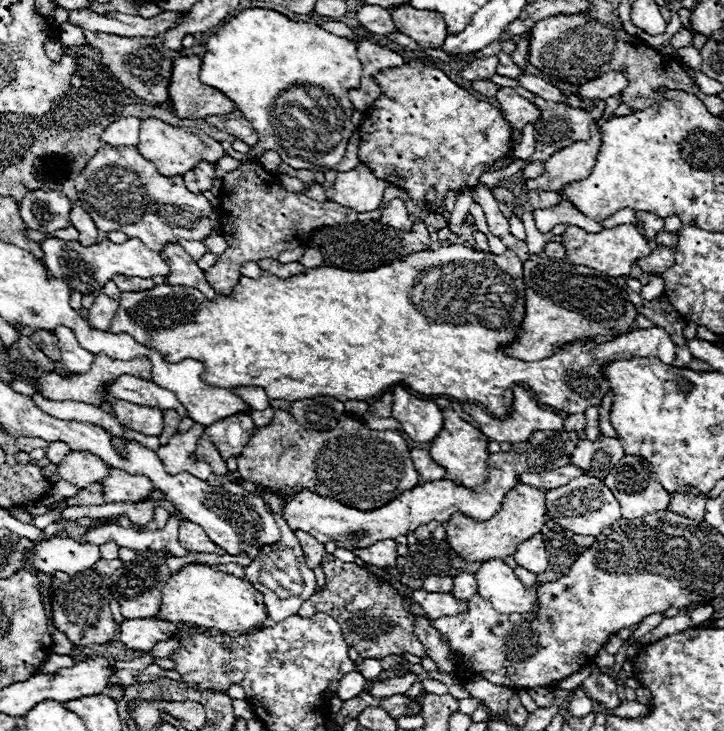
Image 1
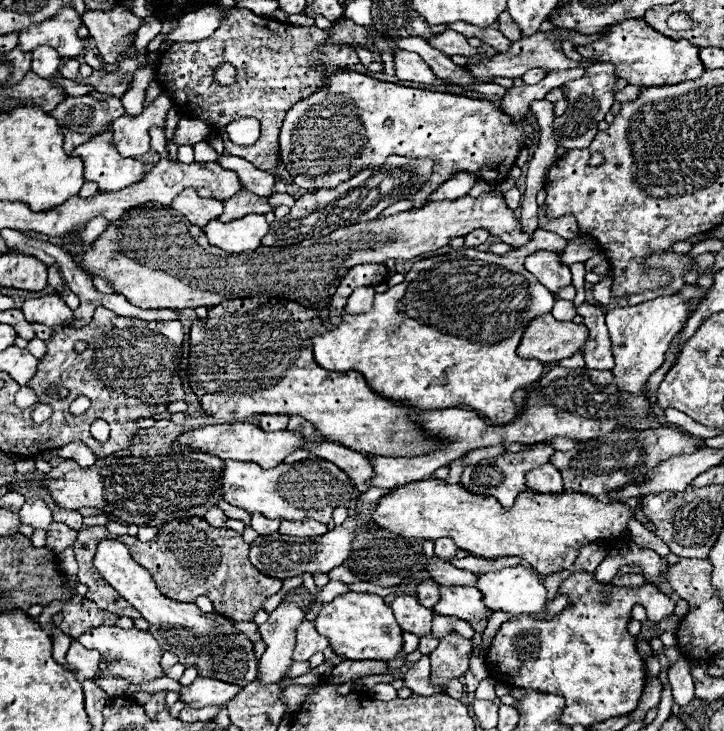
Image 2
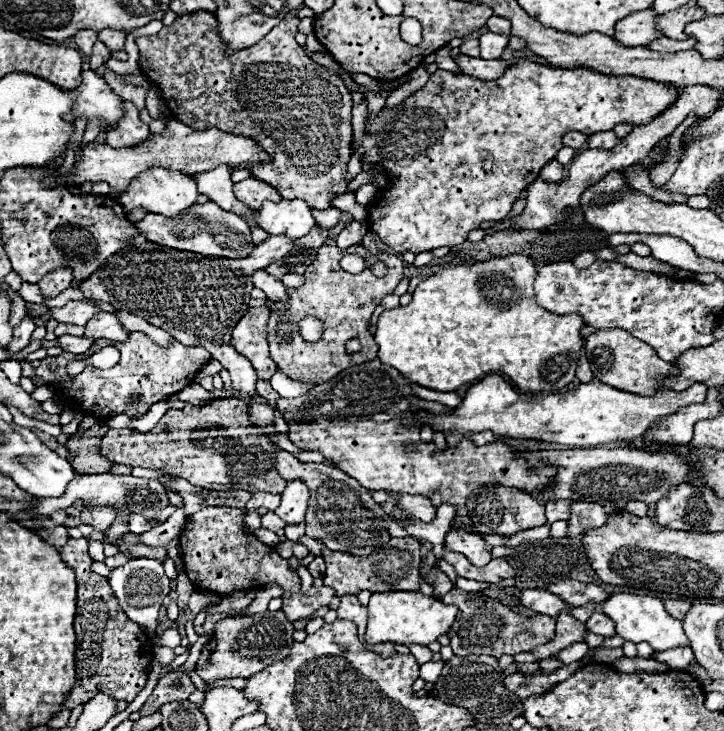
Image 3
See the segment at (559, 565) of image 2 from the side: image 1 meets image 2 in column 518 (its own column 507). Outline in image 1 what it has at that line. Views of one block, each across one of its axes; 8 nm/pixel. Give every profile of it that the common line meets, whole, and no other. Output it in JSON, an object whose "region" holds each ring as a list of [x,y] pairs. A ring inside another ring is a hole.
{"region":[[[516,484],[512,494],[504,498],[500,510],[486,522],[478,522],[472,518],[466,518],[464,514],[454,514],[444,526],[446,526],[446,542],[460,554],[460,558],[468,558],[472,562],[484,562],[486,558],[506,558],[514,556],[518,550],[518,544],[538,534],[544,526],[544,492],[528,486],[528,484]]]}

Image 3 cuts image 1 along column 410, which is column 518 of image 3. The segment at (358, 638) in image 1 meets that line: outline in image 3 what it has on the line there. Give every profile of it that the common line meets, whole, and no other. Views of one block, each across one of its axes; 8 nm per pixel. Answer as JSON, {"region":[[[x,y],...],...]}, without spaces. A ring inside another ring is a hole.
{"region":[[[452,588],[444,598],[444,604],[458,606],[458,616],[448,630],[450,646],[456,656],[470,656],[470,654],[486,654],[500,658],[502,654],[516,656],[520,652],[530,652],[532,648],[546,644],[554,638],[554,618],[532,616],[524,618],[512,612],[508,606],[502,606],[498,600],[468,600],[466,592],[460,588]]]}

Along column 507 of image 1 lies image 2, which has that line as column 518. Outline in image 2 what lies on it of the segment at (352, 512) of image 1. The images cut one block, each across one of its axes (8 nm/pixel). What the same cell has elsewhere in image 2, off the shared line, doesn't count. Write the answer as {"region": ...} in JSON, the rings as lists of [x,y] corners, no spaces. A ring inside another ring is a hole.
{"region":[[[538,446],[538,448],[528,448],[528,450],[520,450],[520,452],[506,452],[498,458],[492,458],[492,460],[482,460],[478,464],[472,464],[472,466],[466,466],[464,468],[464,474],[462,474],[462,486],[472,492],[472,494],[480,494],[480,496],[494,496],[500,500],[500,504],[504,508],[512,508],[514,502],[516,502],[516,496],[520,492],[526,490],[526,472],[534,470],[536,466],[542,466],[548,462],[550,454],[554,452],[552,446]]]}

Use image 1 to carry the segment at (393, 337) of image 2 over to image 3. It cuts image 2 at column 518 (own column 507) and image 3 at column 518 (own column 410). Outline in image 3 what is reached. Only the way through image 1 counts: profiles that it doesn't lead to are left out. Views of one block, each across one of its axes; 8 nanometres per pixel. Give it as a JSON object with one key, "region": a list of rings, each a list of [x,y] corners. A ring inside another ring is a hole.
{"region":[[[512,254],[512,256],[506,256],[506,258],[492,258],[492,260],[486,260],[486,262],[476,262],[476,264],[464,264],[464,266],[452,266],[452,268],[446,268],[446,270],[440,270],[432,276],[428,276],[426,280],[422,280],[416,290],[414,290],[414,298],[408,306],[398,306],[398,308],[392,308],[392,310],[386,310],[378,324],[376,324],[376,330],[374,330],[374,340],[376,344],[380,346],[378,350],[378,358],[396,368],[404,378],[412,380],[414,384],[418,386],[424,386],[424,388],[430,388],[430,390],[438,390],[438,392],[450,392],[450,390],[458,390],[462,384],[468,384],[468,382],[478,382],[480,378],[484,376],[492,376],[492,374],[498,374],[498,376],[506,376],[518,390],[522,392],[556,392],[556,390],[562,390],[564,386],[568,386],[572,380],[574,380],[574,372],[576,372],[576,364],[578,364],[578,356],[580,356],[580,348],[584,344],[584,338],[580,336],[580,328],[584,326],[584,320],[578,316],[578,314],[568,314],[568,316],[558,316],[558,314],[552,314],[544,308],[540,308],[536,304],[536,294],[534,294],[534,278],[536,278],[536,264],[528,258],[528,256],[522,256],[522,254]]]}

